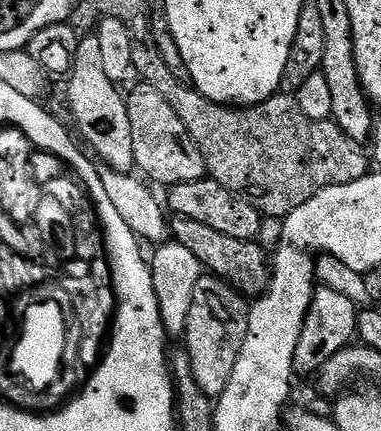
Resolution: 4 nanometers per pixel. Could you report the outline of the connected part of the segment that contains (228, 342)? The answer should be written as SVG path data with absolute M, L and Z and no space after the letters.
M204 276L196 284L192 312L188 312L186 321L184 347L192 360L192 376L196 376L196 384L200 384L209 398L217 399L228 388L228 380L232 380L232 368L236 368L236 356L240 356L248 332L249 315L247 299L222 279Z

